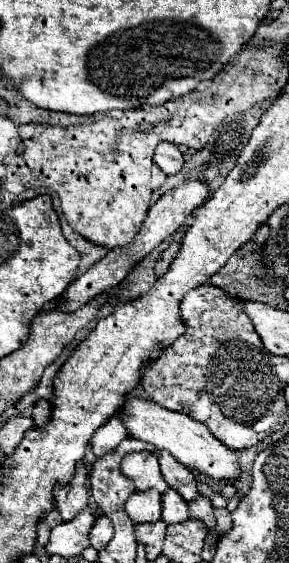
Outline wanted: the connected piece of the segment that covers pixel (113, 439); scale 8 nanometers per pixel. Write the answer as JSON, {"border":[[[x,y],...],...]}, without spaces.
{"border":[[[114,414],[104,426],[100,426],[92,436],[92,450],[100,458],[104,454],[110,454],[124,438],[128,436],[122,420],[118,414]]]}

